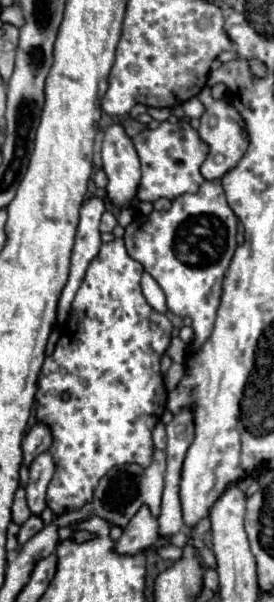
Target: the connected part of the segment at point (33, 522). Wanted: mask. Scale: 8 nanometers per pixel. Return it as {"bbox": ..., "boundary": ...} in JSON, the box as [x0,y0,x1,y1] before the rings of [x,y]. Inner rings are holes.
{"bbox":[18,516,42,544],"boundary":[[[30,516],[22,526],[20,526],[20,531],[18,534],[18,544],[26,544],[36,532],[42,530],[42,520],[38,516]]]}

